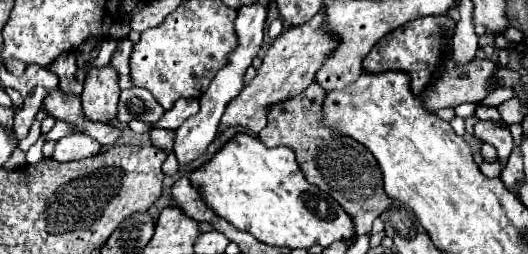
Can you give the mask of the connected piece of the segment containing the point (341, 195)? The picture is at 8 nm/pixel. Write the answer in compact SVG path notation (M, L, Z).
M312 83L304 93L296 95L294 99L274 105L268 111L268 127L260 131L258 139L266 147L290 147L296 153L296 161L308 183L330 193L354 219L358 235L364 235L372 229L374 219L390 207L392 199L384 191L382 173L374 155L356 139L340 135L338 131L332 131L330 127L324 127L320 123L324 95L324 89L318 83Z

